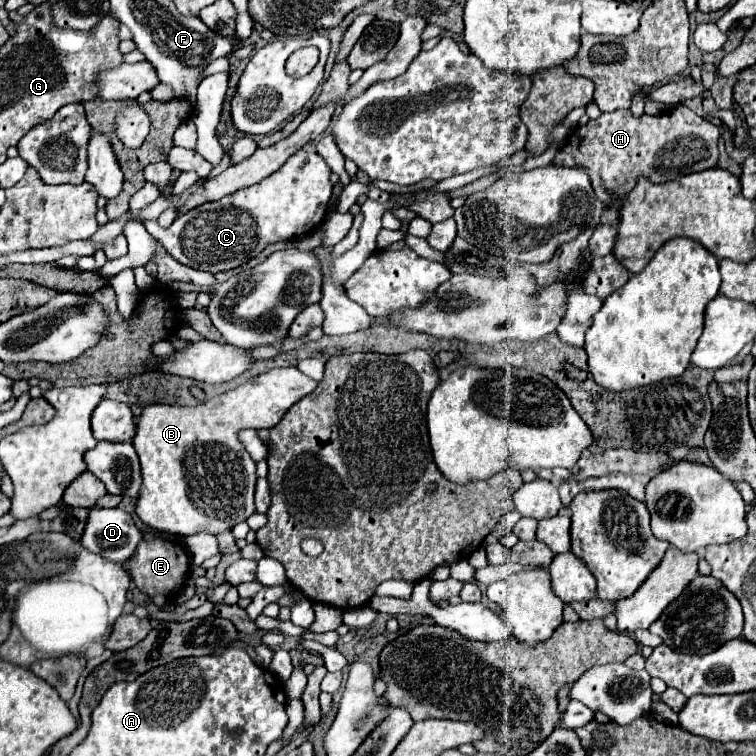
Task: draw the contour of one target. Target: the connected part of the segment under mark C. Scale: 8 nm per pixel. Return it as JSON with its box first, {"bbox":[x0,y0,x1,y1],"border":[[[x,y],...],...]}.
{"bbox":[164,152,332,274],"border":[[[294,152],[274,174],[218,202],[206,202],[178,220],[164,234],[164,248],[182,264],[210,274],[226,272],[256,258],[268,244],[296,240],[324,222],[332,196],[332,170],[318,152]]]}

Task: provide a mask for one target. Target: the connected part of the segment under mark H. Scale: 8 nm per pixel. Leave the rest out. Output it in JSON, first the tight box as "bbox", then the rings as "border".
{"bbox":[554,106,720,208],"border":[[[688,106],[656,116],[642,114],[640,118],[634,118],[630,110],[616,110],[604,112],[598,120],[572,130],[554,164],[584,170],[590,176],[596,196],[610,208],[624,200],[640,176],[652,184],[662,184],[692,172],[716,168],[720,158],[718,140],[720,124],[696,116]]]}

